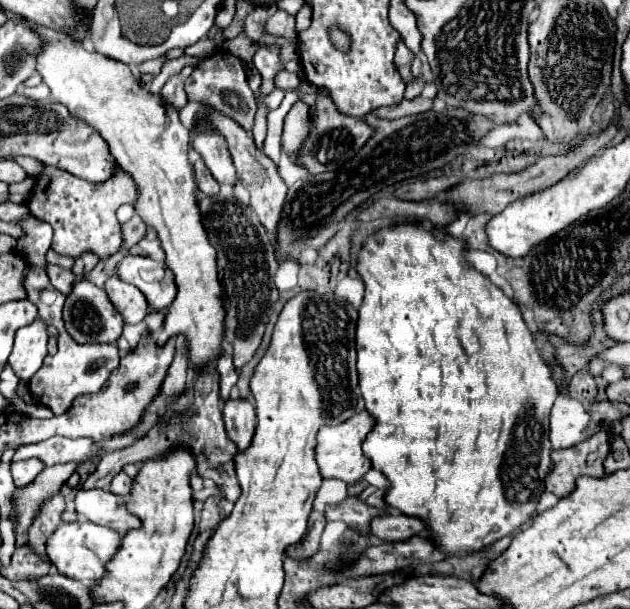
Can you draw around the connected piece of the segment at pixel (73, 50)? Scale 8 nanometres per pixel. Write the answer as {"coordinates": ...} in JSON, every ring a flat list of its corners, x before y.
{"coordinates":[[22,17,20,21,26,21,26,23,28,23,28,27,30,27,32,31,36,31,36,33,38,33,38,37,42,39,42,51,36,55,36,73,42,77,42,83,46,83,46,85,50,87,50,97,52,97,52,101,58,101,58,103,66,105,66,107,68,107,68,111,72,111,72,115,76,115,76,119,80,119,82,123,88,123,92,129,96,129,96,131,102,135,102,139,108,143,108,151,110,151,110,155,116,159,116,163,118,163,124,171,128,171,128,173,130,173,130,177,134,179,134,183,136,183,136,187,138,187,138,197,136,197,136,201,134,201,136,213,142,217,142,221,144,221,144,223,148,223,150,227,154,227,154,229,156,229,158,239,160,239,160,243,162,243,162,249,164,249,164,253,166,253,166,265,168,265,168,269,174,273,174,277,176,277,176,285,178,285,178,295,176,295,176,299,172,301,172,305,166,309,164,327,162,327,160,335,156,335,156,343,158,343,158,345,164,345,170,337,178,337,178,335,182,335,182,337,186,339,186,345,188,345,188,361,192,363,194,371,202,371,206,365,214,363,214,361,220,357,220,353,222,353,224,317,226,317,226,311,224,311,222,285,220,285,220,279,218,279,216,249,214,249,214,247,212,247,212,243,208,241,208,233,204,231,204,225,202,225,202,215,200,215,200,207,198,207,198,199,196,199,196,189,198,189,198,187,196,187,196,181,194,181,192,165,188,163,188,137,190,137,190,131,182,125,178,111,176,111,172,105,164,105,164,101,160,99,160,95,152,95,152,93,148,93,148,87,144,87,144,85,142,85,142,83,140,83,134,75,132,75,132,71,128,69,128,65,124,65,124,63,120,63,120,61,116,61,116,59,108,59,108,55,100,55,100,53,98,53,98,51,94,51,94,49,86,49,80,41,72,41,72,39,68,39,64,33,52,31,52,29,48,29,48,27,34,25,32,21,28,21,28,19,24,19,24,17]]}

